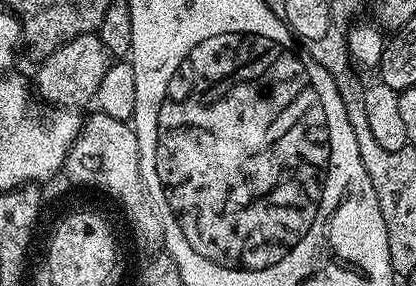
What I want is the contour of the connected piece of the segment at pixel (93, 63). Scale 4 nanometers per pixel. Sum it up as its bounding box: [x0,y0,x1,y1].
[33,34,113,109]

